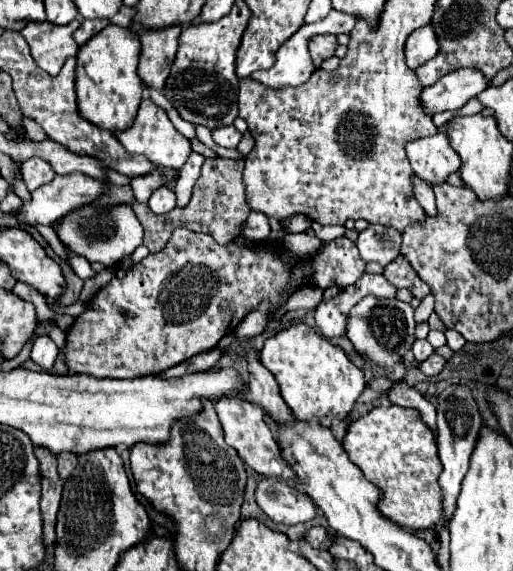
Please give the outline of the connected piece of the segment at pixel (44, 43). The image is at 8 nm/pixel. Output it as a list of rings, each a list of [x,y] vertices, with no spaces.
[[[74,19],[72,23],[64,25],[64,27],[56,27],[54,23],[28,23],[20,33],[22,37],[28,41],[30,49],[32,49],[32,57],[38,63],[40,69],[44,69],[48,75],[58,75],[58,71],[62,69],[62,65],[66,63],[68,57],[74,57],[78,53],[78,43],[74,41],[74,31],[80,27],[80,21]]]

